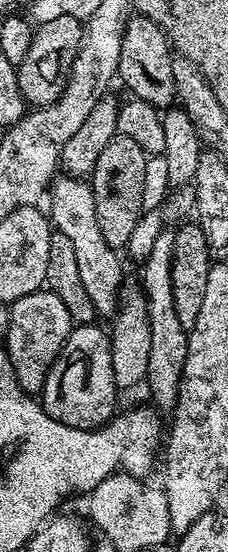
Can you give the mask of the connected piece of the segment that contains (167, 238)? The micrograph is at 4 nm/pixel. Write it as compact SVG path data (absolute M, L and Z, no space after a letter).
M163 230L160 238L152 245L152 254L141 261L142 282L140 289L146 296L148 310L148 327L151 330L151 346L145 387L150 387L153 407L158 410L173 409L178 403L180 394L180 378L184 370L184 358L188 358L188 329L180 326L180 318L176 318L176 305L172 299L172 242L174 232Z

